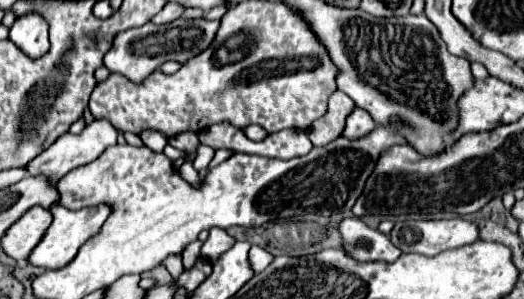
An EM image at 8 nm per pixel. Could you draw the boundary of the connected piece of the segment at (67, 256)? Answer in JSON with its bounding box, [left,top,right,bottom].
[28,204,106,270]

